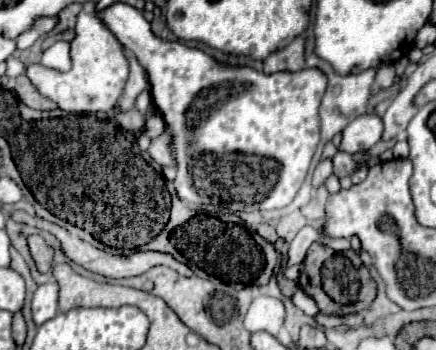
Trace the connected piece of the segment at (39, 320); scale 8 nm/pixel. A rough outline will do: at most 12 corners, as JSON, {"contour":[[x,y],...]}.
{"contour":[[40,284],[32,298],[36,326],[58,310],[58,284]]}

